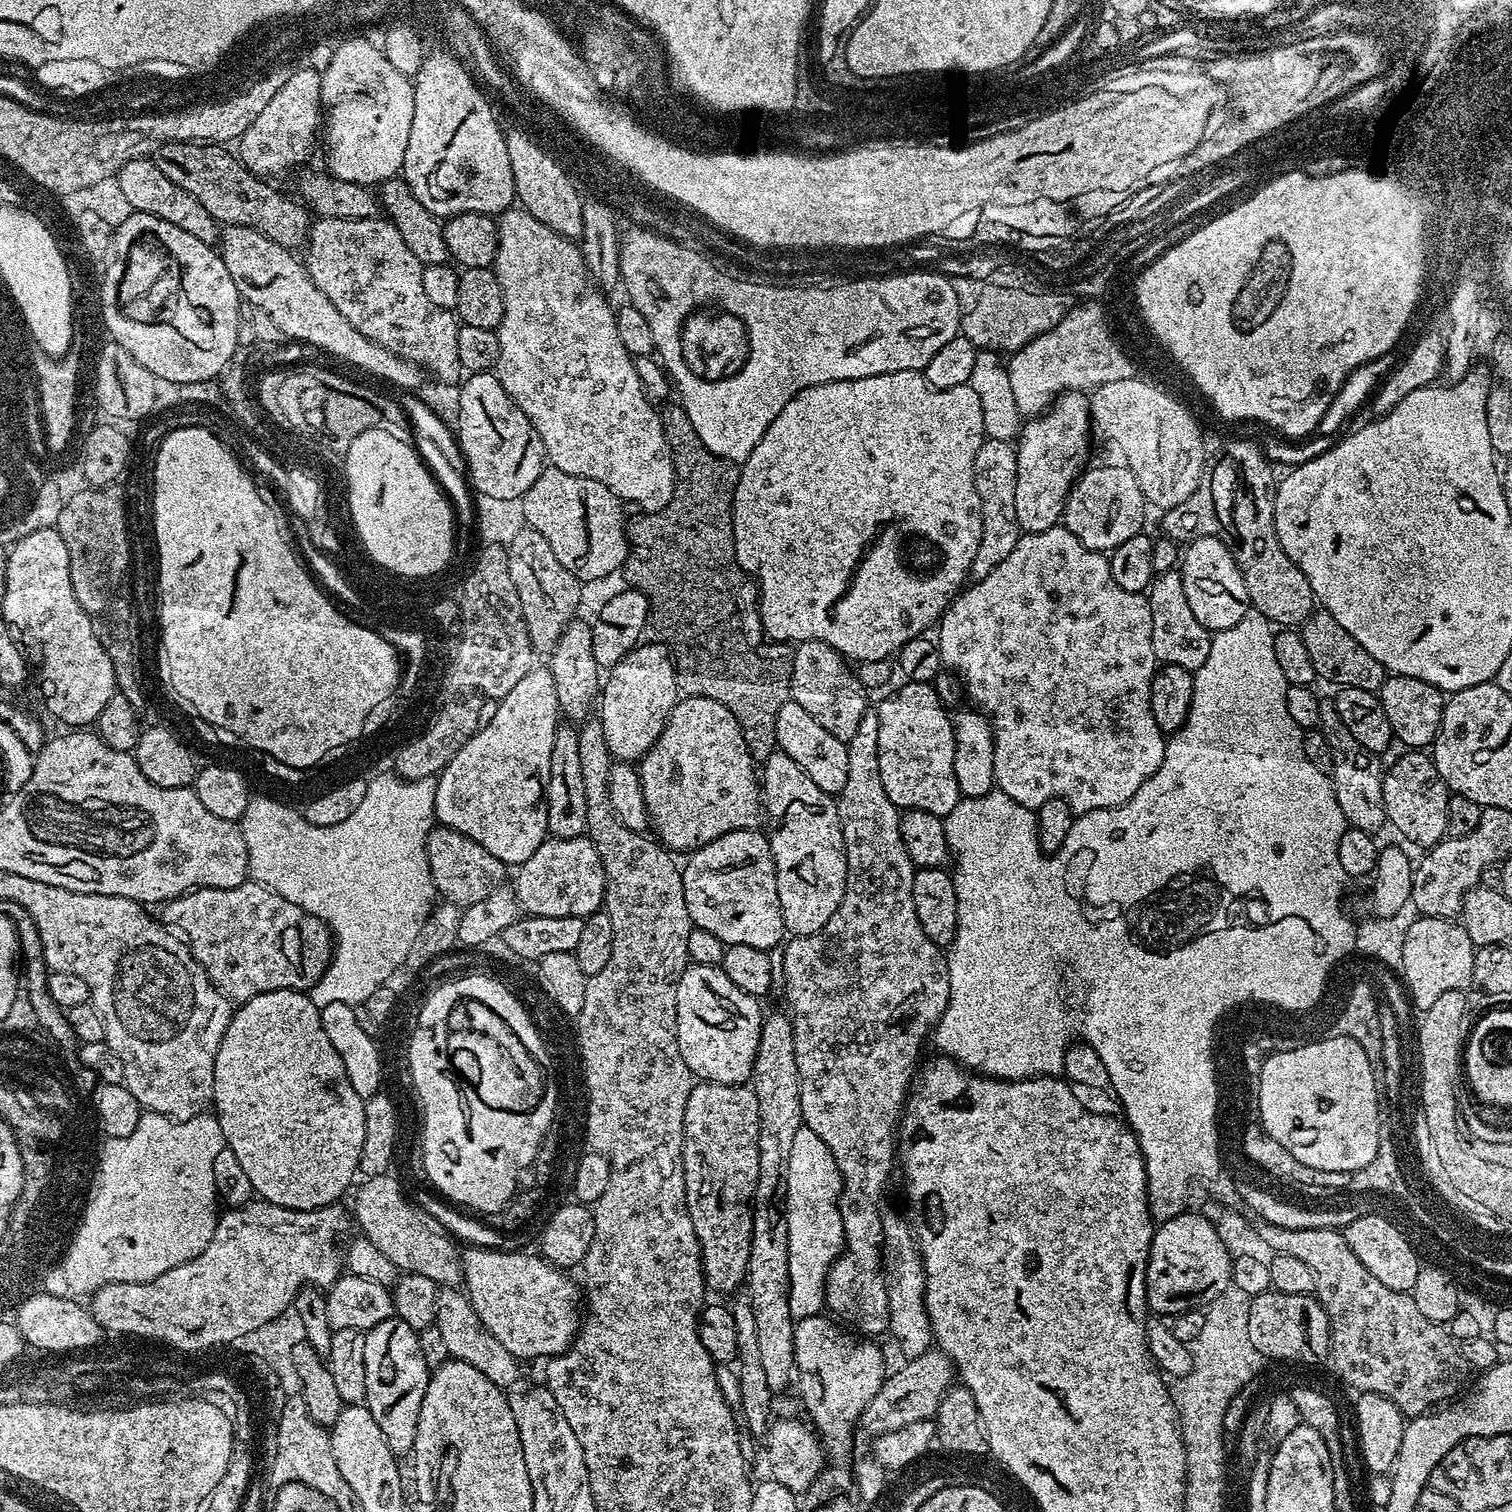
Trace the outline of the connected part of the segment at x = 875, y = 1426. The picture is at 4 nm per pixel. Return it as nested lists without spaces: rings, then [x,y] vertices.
[[[929,1350],[920,1356],[913,1356],[896,1373],[885,1379],[882,1390],[874,1394],[870,1406],[866,1406],[862,1417],[862,1428],[872,1432],[873,1437],[896,1431],[935,1417],[938,1406],[944,1401],[954,1384],[954,1365],[945,1352]]]

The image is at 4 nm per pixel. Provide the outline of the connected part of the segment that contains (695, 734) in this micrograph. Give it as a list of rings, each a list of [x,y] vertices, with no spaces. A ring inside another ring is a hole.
[[[684,696],[677,699],[668,716],[667,726],[658,742],[654,742],[644,759],[639,761],[638,771],[651,831],[655,839],[673,853],[691,854],[697,848],[714,842],[714,838],[722,838],[722,834],[727,832],[761,827],[762,784],[758,779],[757,761],[752,759],[746,746],[738,718],[734,718],[722,702],[714,702],[714,698]]]

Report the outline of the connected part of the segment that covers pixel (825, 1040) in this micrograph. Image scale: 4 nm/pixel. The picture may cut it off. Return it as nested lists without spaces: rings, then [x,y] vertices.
[[[875,710],[864,713],[862,722],[858,722],[858,730],[854,738],[850,738],[848,745],[848,766],[846,773],[846,786],[842,786],[838,797],[840,809],[840,825],[842,826],[842,838],[846,850],[846,862],[848,873],[846,874],[846,890],[838,910],[834,910],[834,918],[809,936],[791,937],[783,945],[784,948],[784,996],[788,999],[787,1011],[792,1017],[794,1026],[794,1054],[798,1058],[798,1078],[800,1079],[800,1101],[802,1102],[803,1127],[814,1130],[822,1142],[834,1154],[836,1170],[840,1173],[840,1217],[844,1226],[844,1247],[840,1256],[830,1267],[828,1277],[824,1283],[824,1302],[827,1311],[833,1317],[844,1317],[843,1323],[851,1326],[857,1333],[868,1338],[879,1337],[879,1332],[889,1331],[888,1320],[892,1316],[890,1310],[890,1294],[888,1293],[888,1277],[886,1275],[886,1245],[884,1243],[884,1217],[880,1212],[880,1199],[884,1196],[884,1187],[888,1184],[888,1175],[892,1172],[892,1159],[897,1159],[898,1125],[902,1120],[902,1113],[906,1107],[909,1091],[914,1083],[914,1077],[921,1063],[920,1051],[924,1043],[929,1043],[933,1035],[936,1023],[942,1018],[950,1002],[950,970],[945,949],[930,942],[926,938],[926,930],[922,930],[922,922],[918,922],[918,913],[914,910],[914,874],[917,867],[912,863],[910,854],[906,854],[906,846],[902,846],[902,834],[900,833],[900,813],[894,802],[886,794],[886,786],[882,786],[882,774],[878,770],[878,714]]]

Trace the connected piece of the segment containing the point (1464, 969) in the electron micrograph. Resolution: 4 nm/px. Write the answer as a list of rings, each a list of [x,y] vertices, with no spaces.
[[[1419,915],[1406,931],[1399,967],[1404,971],[1402,980],[1406,992],[1417,1009],[1425,1010],[1434,1006],[1438,994],[1467,989],[1472,983],[1473,966],[1474,945],[1463,923],[1443,916]]]

